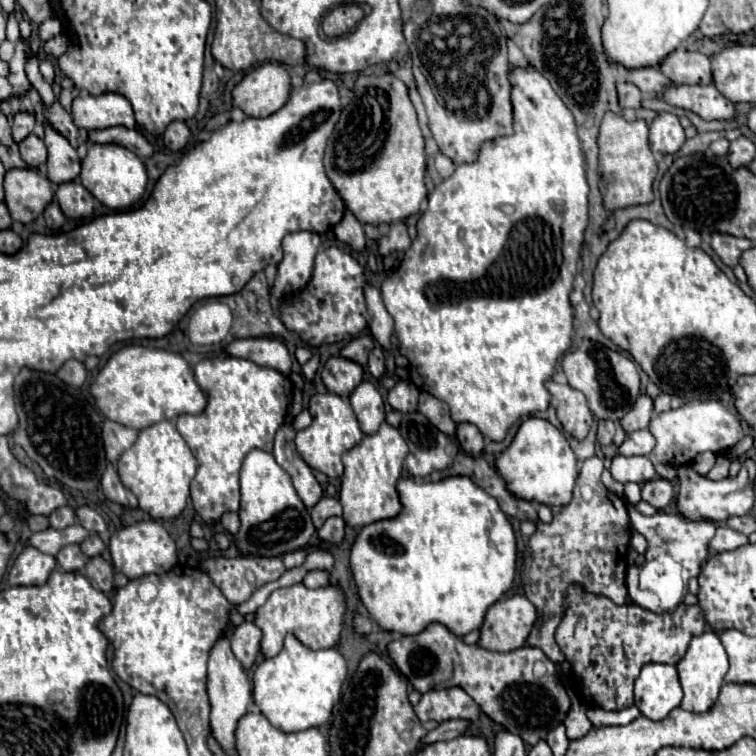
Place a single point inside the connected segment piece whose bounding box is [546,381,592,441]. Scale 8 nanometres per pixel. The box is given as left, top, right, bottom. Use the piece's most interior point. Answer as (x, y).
(573, 412)

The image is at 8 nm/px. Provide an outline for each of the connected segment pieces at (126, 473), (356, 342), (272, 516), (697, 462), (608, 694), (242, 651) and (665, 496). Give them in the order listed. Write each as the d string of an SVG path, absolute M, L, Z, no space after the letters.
M158 421L142 429L136 443L122 453L116 465L122 485L138 497L140 509L152 519L172 519L184 511L196 469L198 463L172 421Z
M358 335L350 343L344 345L340 355L346 357L346 359L352 359L352 361L356 361L356 363L360 363L364 367L368 363L368 355L370 355L372 349L374 349L372 337L370 335Z
M260 449L248 453L240 469L240 495L240 529L234 539L244 555L282 557L284 553L306 547L310 537L316 533L290 475L276 463L272 453Z
M700 453L700 455L694 459L694 469L696 469L696 473L706 475L706 473L712 469L716 457L718 457L716 453Z
M570 585L568 593L564 595L564 617L560 625L556 627L556 643L560 645L566 661L572 667L572 673L580 685L576 687L576 691L580 693L584 705L600 707L606 711L622 711L634 703L632 685L646 663L674 663L676 665L684 657L690 639L704 631L706 631L706 619L698 605L680 603L670 613L652 613L632 603L614 605L612 601L608 601L608 597L596 597L594 593L584 593L580 585Z
M240 623L230 639L232 651L236 659L244 665L246 671L252 669L258 653L260 653L260 629L254 623Z
M652 479L646 481L642 487L642 499L650 505L654 505L656 509L662 509L666 505L672 503L674 499L674 489L670 485L670 481L666 479Z

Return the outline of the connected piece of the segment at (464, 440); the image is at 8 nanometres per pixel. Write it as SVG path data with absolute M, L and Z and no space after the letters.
M460 423L458 425L458 433L456 433L462 449L474 457L478 457L484 449L484 437L480 433L480 429L476 429L476 425L472 423Z

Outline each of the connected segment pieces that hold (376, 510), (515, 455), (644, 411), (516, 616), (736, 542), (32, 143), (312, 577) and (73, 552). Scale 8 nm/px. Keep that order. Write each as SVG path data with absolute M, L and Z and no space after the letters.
M382 421L380 429L372 435L364 435L364 439L348 449L342 457L344 475L340 485L340 503L344 507L344 521L350 527L364 527L368 523L380 519L392 519L400 513L402 503L398 499L396 483L402 473L404 459L408 455L408 445L402 439L400 431L386 421Z
M530 417L520 425L510 447L496 457L496 469L500 477L504 477L510 493L516 493L516 497L524 497L526 501L544 503L548 507L568 505L572 499L574 481L578 477L578 465L570 443L552 423L538 417Z
M640 395L636 405L632 407L632 411L620 421L624 431L626 433L632 433L632 431L638 431L638 429L644 429L648 427L650 419L652 419L652 413L654 413L654 401L650 395Z
M524 595L500 599L488 607L478 645L490 651L512 651L526 643L536 621L536 609Z
M722 525L716 529L716 535L712 537L710 541L710 549L714 553L722 553L722 551L732 551L732 549L738 549L742 545L748 543L748 537L742 535L742 533L736 533L734 529Z
M34 133L28 135L24 141L20 141L18 147L20 147L22 159L24 159L30 167L40 167L40 165L46 163L46 147L44 147L42 139L36 137Z
M324 569L308 571L302 583L304 583L306 587L312 587L312 589L316 589L316 587L326 587L326 585L330 583L330 573L328 573L328 571L324 571Z
M66 545L56 555L56 563L62 571L82 571L86 565L86 557L78 545Z

